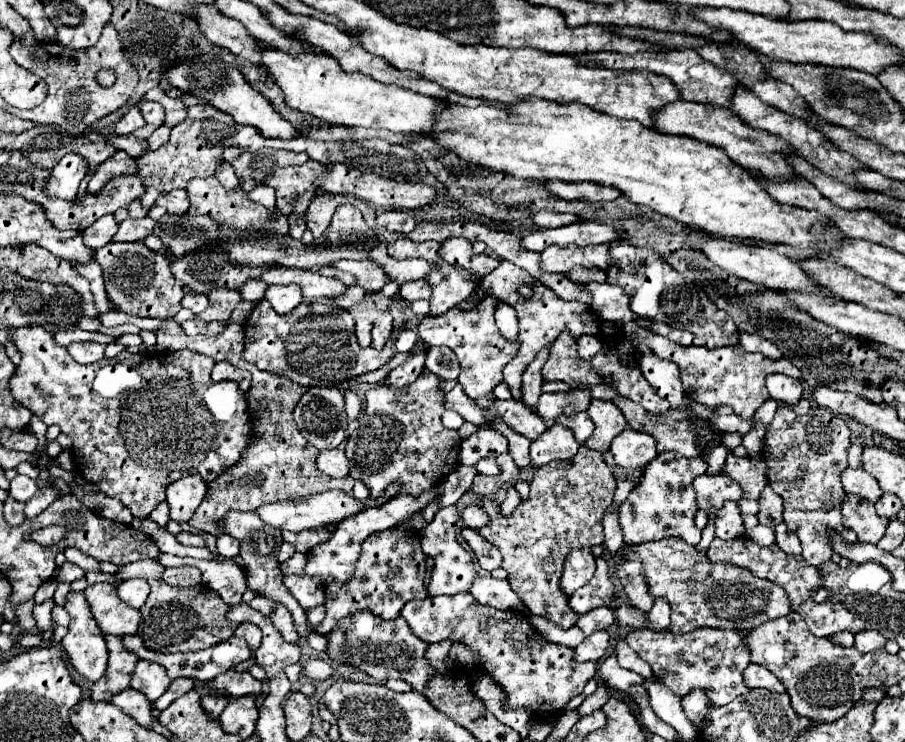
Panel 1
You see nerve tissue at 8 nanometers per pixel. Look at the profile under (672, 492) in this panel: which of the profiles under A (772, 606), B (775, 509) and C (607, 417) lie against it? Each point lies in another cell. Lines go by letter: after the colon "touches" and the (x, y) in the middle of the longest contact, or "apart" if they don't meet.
A: touches (662, 539)
B: apart
C: apart

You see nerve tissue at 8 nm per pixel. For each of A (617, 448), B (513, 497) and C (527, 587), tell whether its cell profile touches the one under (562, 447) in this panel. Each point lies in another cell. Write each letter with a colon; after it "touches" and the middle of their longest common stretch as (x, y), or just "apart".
A: apart
B: apart
C: touches (559, 460)

